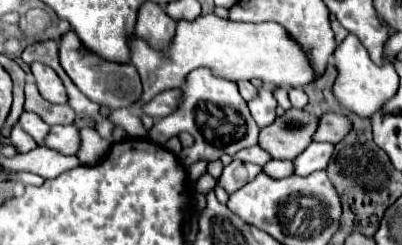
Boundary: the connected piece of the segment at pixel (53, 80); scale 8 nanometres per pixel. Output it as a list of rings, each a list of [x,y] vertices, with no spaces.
[[[34,62],[32,74],[36,78],[36,86],[38,86],[38,92],[42,94],[42,98],[46,98],[52,104],[66,104],[68,102],[68,94],[64,90],[64,84],[50,66]]]

